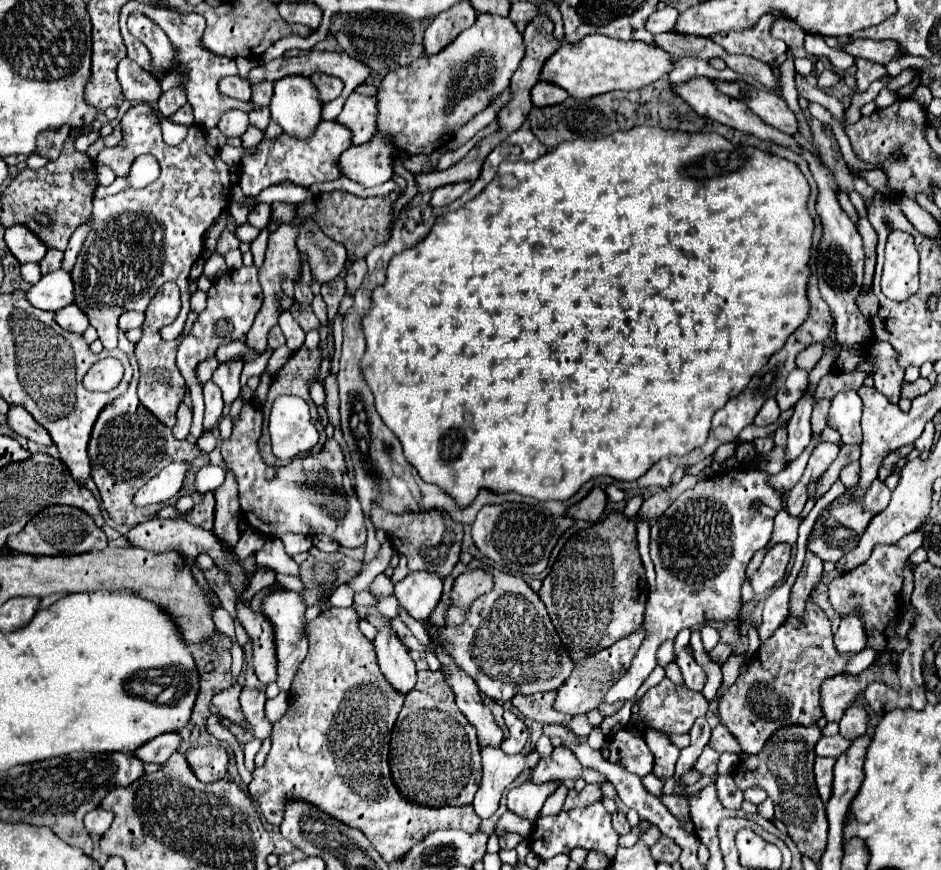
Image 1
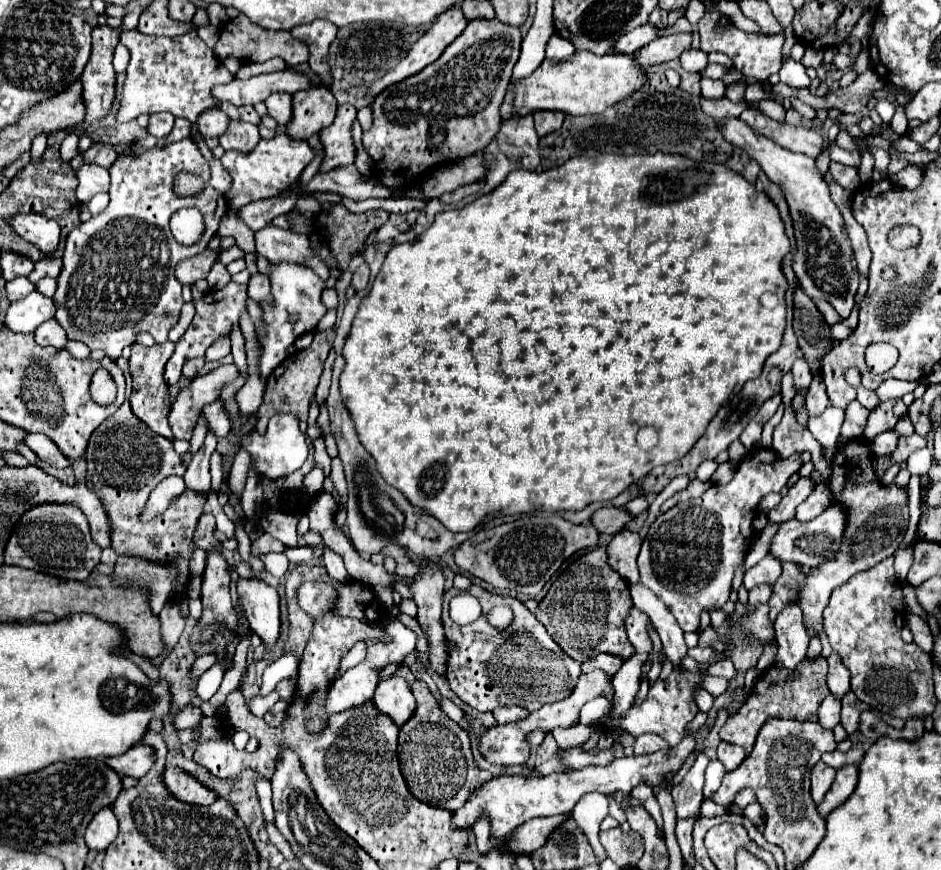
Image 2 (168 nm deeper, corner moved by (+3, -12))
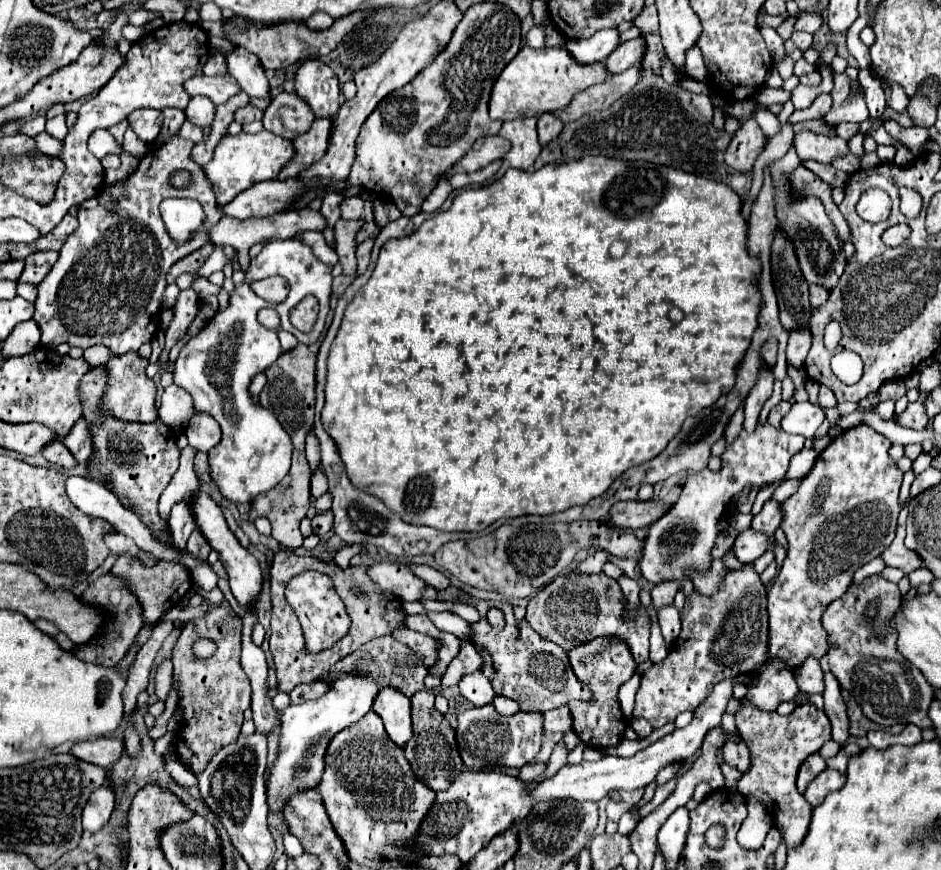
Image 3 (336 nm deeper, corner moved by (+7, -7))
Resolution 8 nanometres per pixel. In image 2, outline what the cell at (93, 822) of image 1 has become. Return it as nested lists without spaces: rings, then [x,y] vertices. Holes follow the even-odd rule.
[[[102,808],[86,828],[86,844],[92,850],[106,850],[118,836],[118,820],[112,808]]]

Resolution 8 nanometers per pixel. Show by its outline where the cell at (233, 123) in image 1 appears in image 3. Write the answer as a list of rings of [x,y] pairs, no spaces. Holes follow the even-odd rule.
[[[192,97],[184,113],[190,123],[194,123],[198,127],[208,127],[214,121],[216,105],[210,103],[210,99],[206,99],[206,97]]]

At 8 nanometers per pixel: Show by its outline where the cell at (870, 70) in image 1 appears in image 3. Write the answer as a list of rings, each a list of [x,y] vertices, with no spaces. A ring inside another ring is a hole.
[[[822,93],[816,97],[816,101],[808,107],[808,109],[802,109],[802,111],[794,111],[790,115],[788,121],[806,121],[806,119],[820,119],[824,117],[832,107],[832,99],[828,93]]]

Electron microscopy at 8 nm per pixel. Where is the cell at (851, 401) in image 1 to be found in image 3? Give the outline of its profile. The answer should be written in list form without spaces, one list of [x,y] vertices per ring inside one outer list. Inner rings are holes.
[[[810,401],[806,403],[794,403],[788,415],[782,419],[782,429],[786,433],[804,435],[808,439],[814,439],[814,433],[824,423],[824,409],[820,405],[814,405]]]

